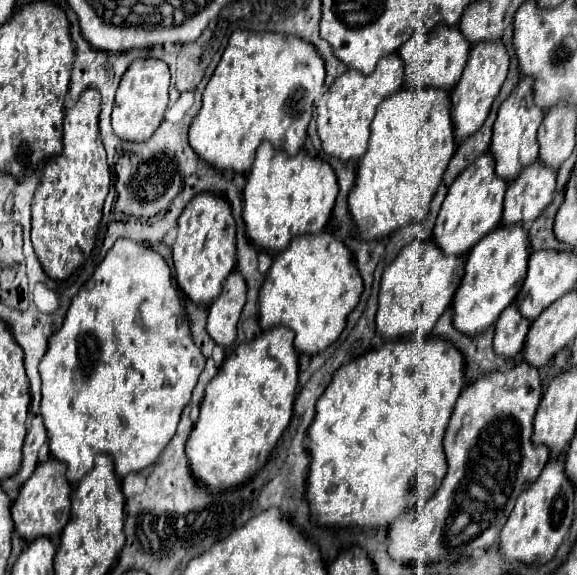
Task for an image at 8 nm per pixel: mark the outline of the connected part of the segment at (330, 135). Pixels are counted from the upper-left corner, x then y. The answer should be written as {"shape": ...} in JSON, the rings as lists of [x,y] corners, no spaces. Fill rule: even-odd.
{"shape":[[[397,54],[379,60],[377,68],[369,76],[361,74],[359,70],[347,70],[343,76],[339,76],[339,80],[335,80],[335,84],[323,94],[323,98],[317,104],[317,134],[321,138],[323,150],[339,160],[361,158],[367,150],[369,126],[377,104],[383,98],[395,94],[401,86],[403,86],[403,60],[399,60]]]}

